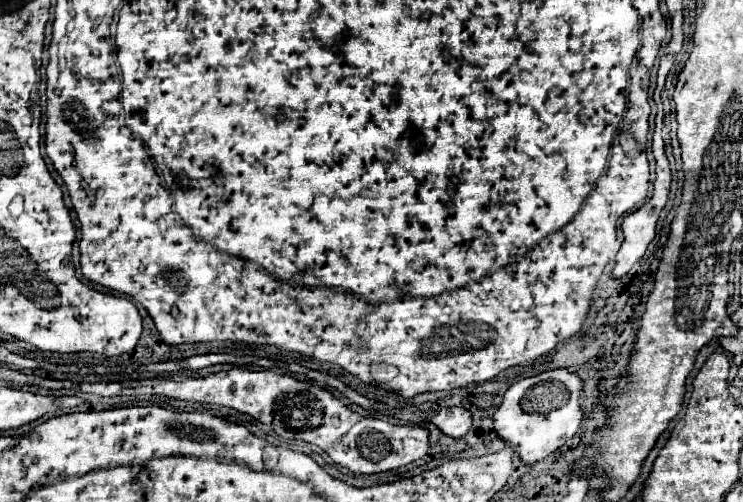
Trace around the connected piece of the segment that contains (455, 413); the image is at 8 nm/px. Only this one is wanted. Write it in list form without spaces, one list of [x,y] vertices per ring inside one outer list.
[[[441,408],[437,412],[429,412],[427,420],[451,438],[465,436],[473,426],[473,418],[467,408]]]

